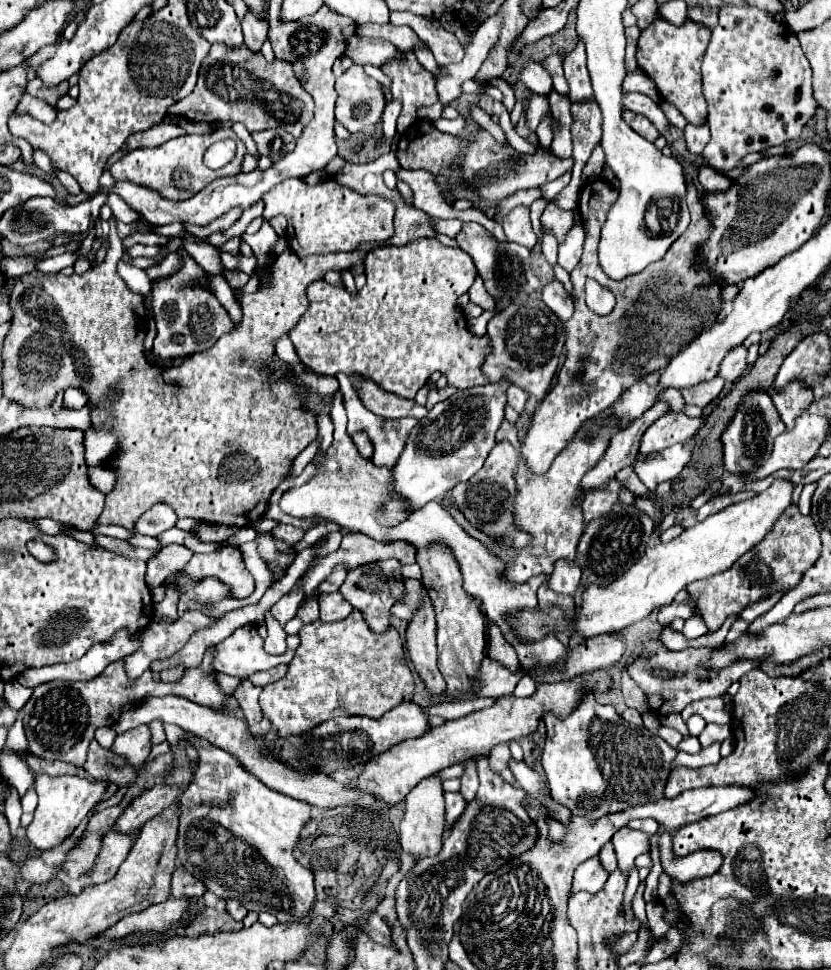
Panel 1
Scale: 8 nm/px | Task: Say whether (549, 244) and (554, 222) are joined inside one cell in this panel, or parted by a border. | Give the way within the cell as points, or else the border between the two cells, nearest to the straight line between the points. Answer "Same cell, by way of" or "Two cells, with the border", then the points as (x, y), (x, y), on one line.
Two cells, with the border (543, 227), (545, 227), (549, 232), (552, 232), (557, 237), (557, 240), (560, 243)

